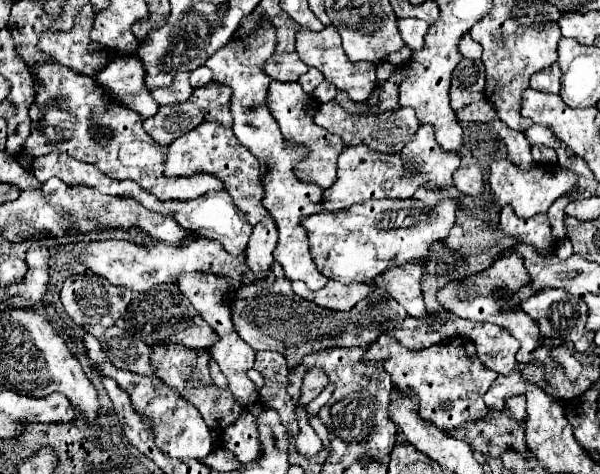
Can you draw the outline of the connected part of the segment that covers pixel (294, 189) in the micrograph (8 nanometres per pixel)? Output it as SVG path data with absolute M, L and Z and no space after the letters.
M264 17L256 29L252 29L242 39L232 39L224 47L220 47L208 61L206 67L212 69L214 77L212 81L226 85L232 89L230 99L230 113L234 117L234 135L238 141L260 161L260 173L262 173L262 185L264 185L264 207L276 221L278 229L278 245L274 249L274 261L278 261L284 269L284 275L294 281L304 281L310 289L322 289L326 285L326 277L318 271L314 259L310 257L310 245L308 245L308 233L302 227L302 219L316 213L326 213L324 209L324 191L316 183L306 183L296 177L296 167L302 163L310 149L306 145L294 145L288 147L288 141L282 137L278 121L274 119L266 95L270 77L264 73L264 63L270 59L270 55L276 49L276 29L270 25L270 21Z

